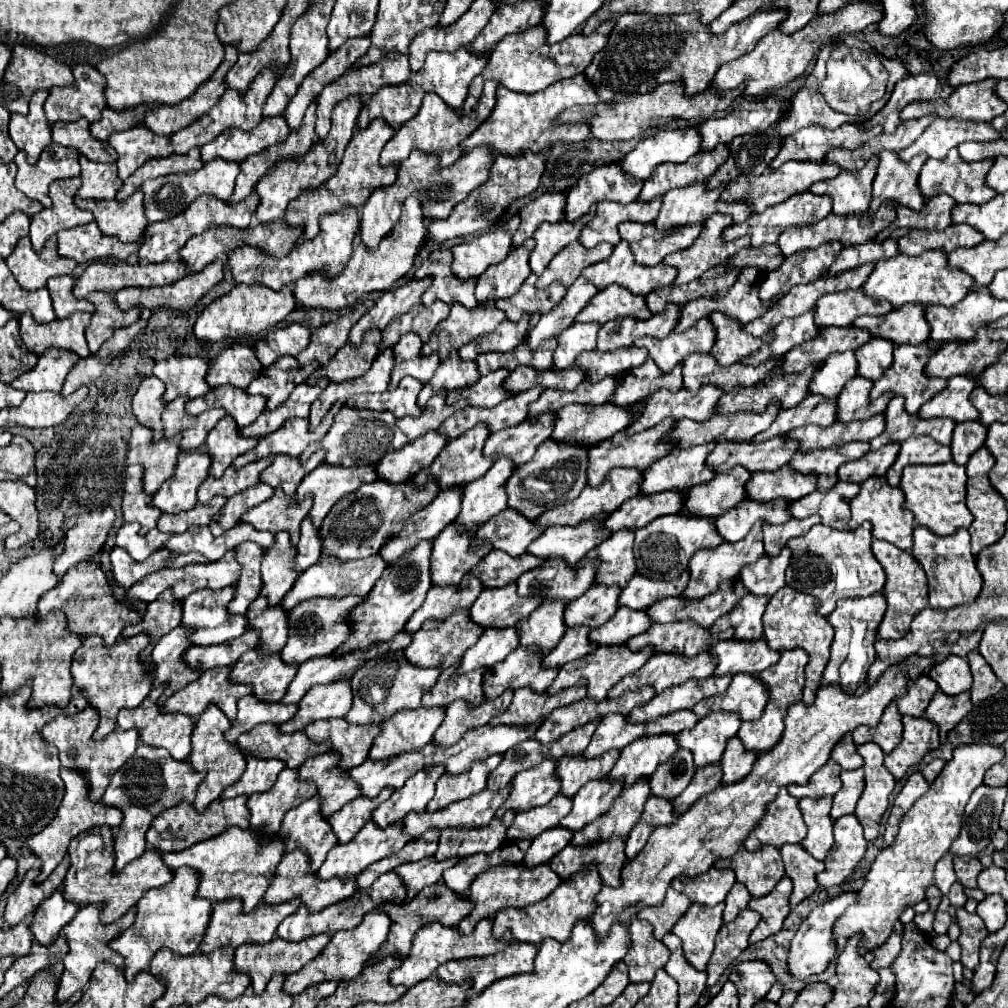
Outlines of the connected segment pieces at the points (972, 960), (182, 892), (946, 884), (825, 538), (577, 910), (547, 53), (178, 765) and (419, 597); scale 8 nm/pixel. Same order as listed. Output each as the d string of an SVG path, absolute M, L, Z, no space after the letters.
M957 909L957 923L961 927L961 965L975 971L975 967L979 965L979 945L989 933L983 919L975 913L967 913L965 909Z
M179 867L175 871L173 881L157 889L147 889L145 895L139 899L135 925L131 925L127 931L123 931L121 937L111 941L111 947L125 957L127 981L133 981L139 971L147 969L153 955L161 947L169 947L179 955L191 955L199 951L201 939L211 921L213 903L209 899L197 897L197 887L199 887L199 873L191 867Z
M947 855L943 857L937 865L935 865L935 873L933 873L933 883L937 885L937 889L947 895L949 887L955 883L955 871L953 871L953 857Z
M863 523L857 529L837 531L827 525L815 525L809 533L789 539L787 545L793 557L787 567L787 585L809 593L821 601L821 615L829 615L835 603L845 597L869 597L883 591L885 571L871 553L871 523Z
M589 865L585 871L581 873L573 873L573 877L567 879L567 883L563 881L553 893L549 893L543 901L535 903L535 905L527 905L527 907L507 907L501 909L495 915L495 925L493 925L493 935L495 937L503 937L503 933L507 929L511 929L513 939L517 941L525 941L525 943L535 943L541 945L543 939L553 937L557 941L567 941L571 935L571 929L577 921L581 921L583 917L591 917L595 913L595 897L601 891L603 883L597 871L597 865Z
M613 19L603 21L603 25L599 25L599 29L593 31L591 35L573 33L571 37L567 37L561 43L547 45L545 29L541 25L535 25L529 31L513 33L511 37L503 37L503 41L499 41L499 45L495 45L495 49L491 51L487 67L481 75L485 81L489 81L489 79L499 81L501 85L505 85L511 91L519 91L519 93L543 91L545 87L549 87L555 81L583 73L587 69L587 65L593 61L593 55L607 45L607 37L611 35L613 27L615 27Z
M141 743L131 757L113 777L109 787L105 789L103 803L115 805L123 811L123 823L119 825L115 833L115 871L121 871L129 861L135 857L141 857L147 849L145 833L151 825L151 821L163 811L169 809L181 801L193 801L199 783L203 781L205 773L195 771L189 761L177 761L173 759L167 749L161 747L149 747Z
M421 541L415 545L415 549L409 549L403 553L399 561L389 565L381 579L375 583L371 593L365 597L361 605L355 607L349 623L351 623L351 635L345 645L341 645L333 655L349 653L367 649L375 641L389 641L393 639L409 621L409 617L419 609L419 605L425 601L427 591L431 589L431 571L429 571L429 557L431 557L431 541Z

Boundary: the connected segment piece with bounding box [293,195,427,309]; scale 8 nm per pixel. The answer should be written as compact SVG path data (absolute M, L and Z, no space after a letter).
M415 195L407 197L403 203L403 213L395 227L389 231L387 237L381 239L379 247L369 251L361 241L355 243L355 251L349 259L349 263L343 267L339 277L325 279L321 273L309 273L307 277L301 277L295 283L295 297L305 307L325 307L325 309L341 309L347 305L355 305L359 297L371 291L387 291L399 277L407 275L413 267L415 255L419 253L419 247L425 241L427 229L425 229L425 215L421 209L421 203Z

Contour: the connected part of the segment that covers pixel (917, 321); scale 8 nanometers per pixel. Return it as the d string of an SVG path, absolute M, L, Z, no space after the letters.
M907 303L899 309L893 309L887 315L879 315L879 317L859 317L855 321L855 325L865 327L871 331L873 337L883 337L893 341L895 345L919 345L925 343L929 339L931 333L931 325L925 319L925 305L919 303Z

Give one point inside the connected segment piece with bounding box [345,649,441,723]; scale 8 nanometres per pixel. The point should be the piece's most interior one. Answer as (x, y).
(402, 684)

